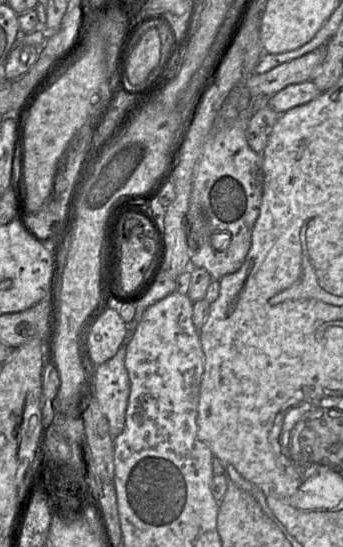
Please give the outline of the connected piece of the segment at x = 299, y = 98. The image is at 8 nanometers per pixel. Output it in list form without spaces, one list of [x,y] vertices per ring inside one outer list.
[[[313,81],[291,84],[268,99],[268,105],[277,113],[286,111],[316,99],[321,91]]]

